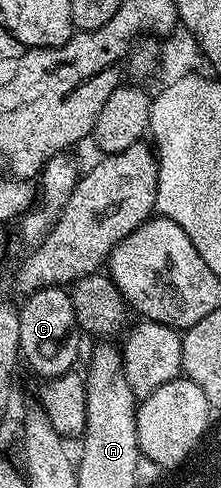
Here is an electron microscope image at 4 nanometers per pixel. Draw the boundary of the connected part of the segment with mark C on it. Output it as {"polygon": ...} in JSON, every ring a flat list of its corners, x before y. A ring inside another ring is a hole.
{"polygon":[[50,285,47,289,39,289,36,293,26,294,24,305,18,306,19,311,19,351,22,360,39,376,39,379,60,377,76,368,75,360,79,357,80,330,75,324,75,308,71,302,71,294,66,288]]}

